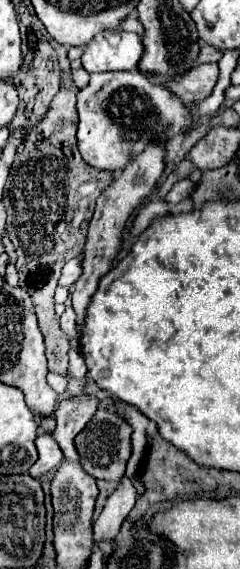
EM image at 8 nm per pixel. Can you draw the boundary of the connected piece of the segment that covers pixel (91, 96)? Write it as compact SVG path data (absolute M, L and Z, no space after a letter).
M140 70L90 74L90 84L78 92L78 114L80 114L80 124L78 124L76 138L78 138L78 150L84 158L84 162L92 168L106 170L112 174L124 170L126 164L132 158L136 158L136 154L140 154L148 144L152 144L152 142L168 144L168 142L172 142L172 138L176 134L188 130L194 124L192 116L188 114L186 104L170 90L152 82Z

